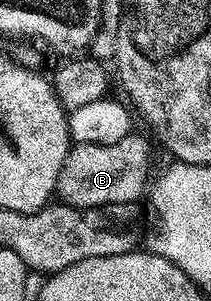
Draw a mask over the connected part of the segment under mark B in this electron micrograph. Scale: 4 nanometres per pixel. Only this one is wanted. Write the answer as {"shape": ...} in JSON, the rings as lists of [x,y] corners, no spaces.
{"shape":[[[130,133],[115,145],[70,146],[56,179],[58,200],[70,207],[106,208],[111,204],[139,201],[149,173],[149,145],[137,133]]]}

